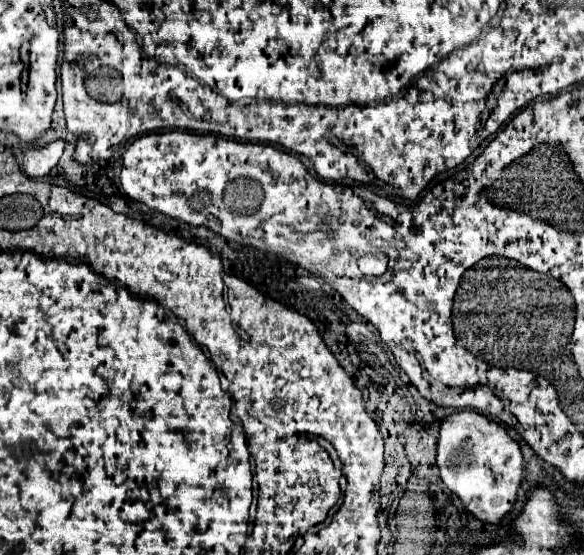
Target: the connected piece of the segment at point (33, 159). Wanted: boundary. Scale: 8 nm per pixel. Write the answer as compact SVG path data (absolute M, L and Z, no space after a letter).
M51 142L28 150L23 158L23 170L31 178L45 176L61 158L63 142Z

